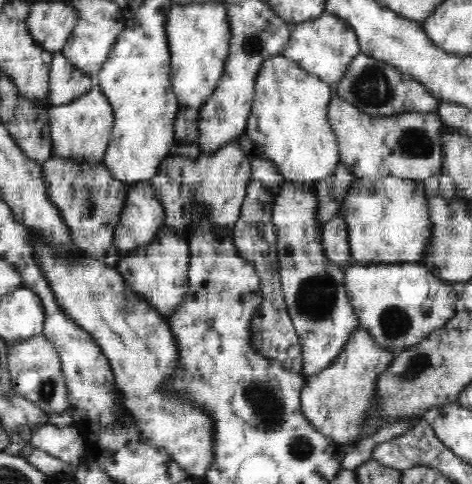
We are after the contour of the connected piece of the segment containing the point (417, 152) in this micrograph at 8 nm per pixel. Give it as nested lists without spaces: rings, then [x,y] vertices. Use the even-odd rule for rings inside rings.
[[[333,94],[328,105],[328,120],[339,144],[339,160],[355,177],[379,177],[392,175],[403,179],[424,180],[443,171],[446,144],[442,136],[446,132],[442,119],[434,113],[402,113],[395,117],[376,117],[361,111],[352,103]]]

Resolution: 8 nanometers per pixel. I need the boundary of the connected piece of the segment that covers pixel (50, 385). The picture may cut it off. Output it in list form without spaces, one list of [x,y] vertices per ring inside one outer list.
[[[43,334],[15,341],[9,347],[7,367],[11,381],[15,385],[16,394],[23,395],[38,407],[43,407],[49,416],[52,413],[62,413],[67,410],[69,394],[61,369],[61,360],[52,341]]]

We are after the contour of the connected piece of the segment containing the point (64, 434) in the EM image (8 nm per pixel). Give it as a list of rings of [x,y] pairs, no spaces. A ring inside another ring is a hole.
[[[52,424],[42,425],[32,433],[31,444],[72,467],[77,467],[80,456],[86,454],[82,431],[74,426],[59,428]]]

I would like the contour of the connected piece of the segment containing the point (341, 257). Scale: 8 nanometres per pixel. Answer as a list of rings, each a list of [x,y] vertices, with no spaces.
[[[337,216],[322,224],[321,248],[324,249],[327,260],[333,265],[345,267],[352,263],[344,219]]]

